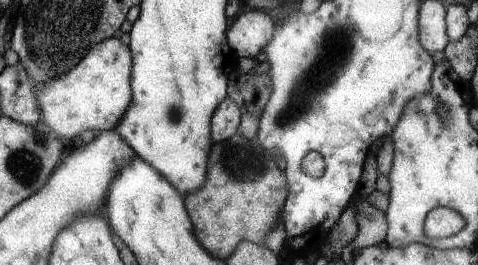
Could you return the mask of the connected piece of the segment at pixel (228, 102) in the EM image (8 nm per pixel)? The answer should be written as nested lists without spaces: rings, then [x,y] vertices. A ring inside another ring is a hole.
[[[226,97],[212,117],[212,134],[216,143],[223,143],[238,134],[242,113],[239,104]]]

